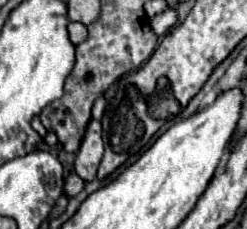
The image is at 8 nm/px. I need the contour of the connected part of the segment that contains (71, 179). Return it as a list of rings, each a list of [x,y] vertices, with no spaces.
[[[76,173],[68,175],[68,179],[66,179],[66,183],[64,183],[64,193],[66,193],[68,197],[74,197],[74,195],[78,195],[82,189],[84,189],[84,181],[82,181]]]

